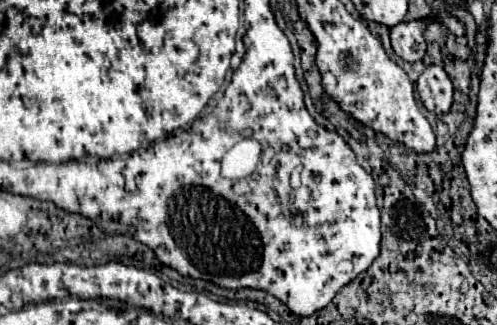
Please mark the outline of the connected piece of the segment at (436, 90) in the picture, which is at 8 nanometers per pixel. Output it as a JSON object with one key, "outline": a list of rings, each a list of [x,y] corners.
{"outline":[[[427,66],[417,80],[417,92],[427,110],[435,114],[449,112],[453,102],[453,84],[443,68]]]}

